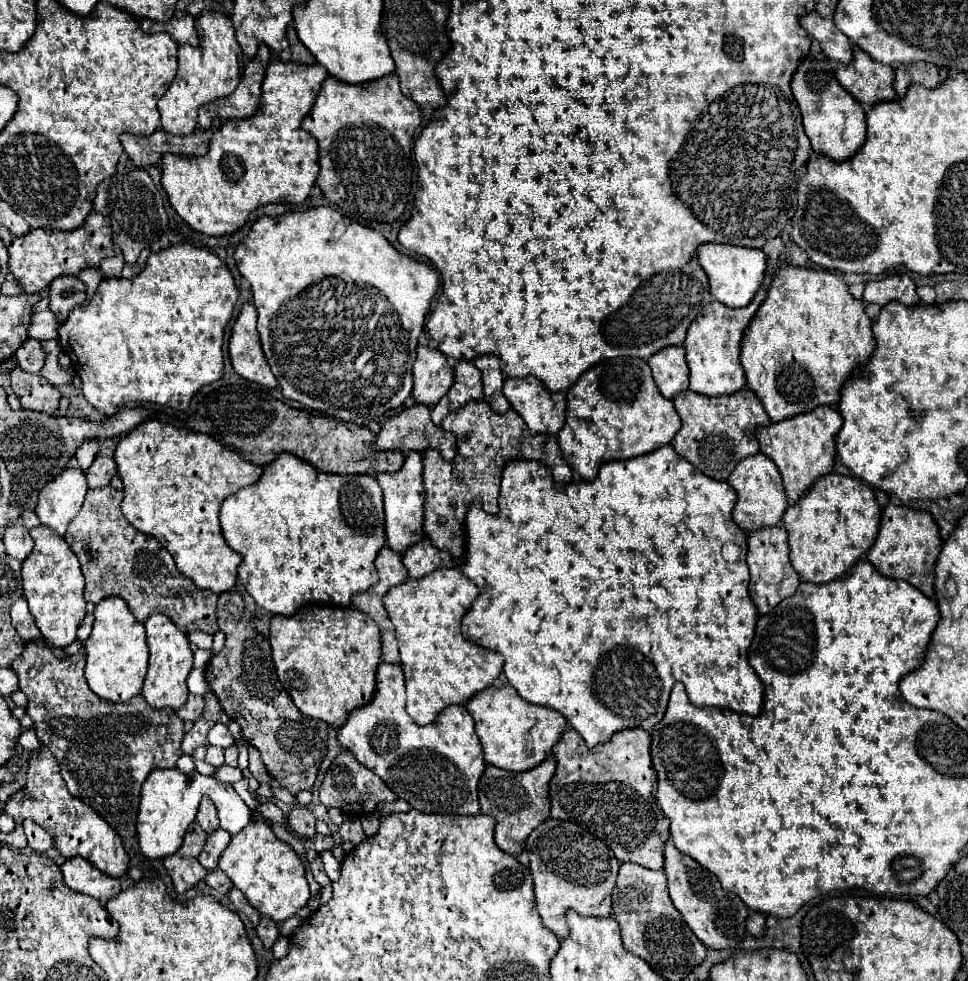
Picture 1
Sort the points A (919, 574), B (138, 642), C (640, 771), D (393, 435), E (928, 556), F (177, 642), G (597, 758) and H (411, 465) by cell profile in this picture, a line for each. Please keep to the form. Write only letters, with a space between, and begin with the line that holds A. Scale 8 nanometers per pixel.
A E
B
C G
D
F
H

